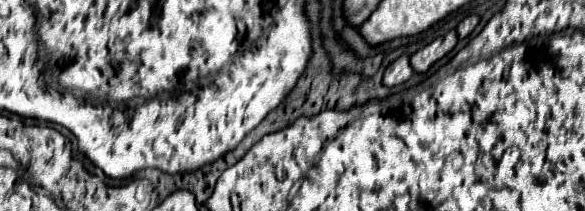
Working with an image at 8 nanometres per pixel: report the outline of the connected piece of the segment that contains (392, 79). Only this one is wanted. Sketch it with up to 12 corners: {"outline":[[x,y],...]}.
{"outline":[[403,55],[385,69],[385,87],[401,85],[411,75],[409,57]]}

